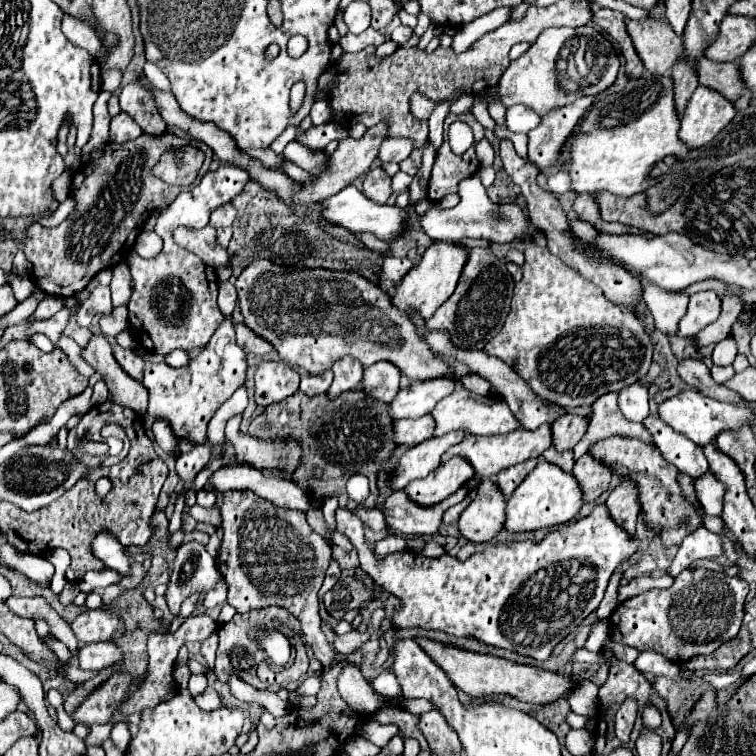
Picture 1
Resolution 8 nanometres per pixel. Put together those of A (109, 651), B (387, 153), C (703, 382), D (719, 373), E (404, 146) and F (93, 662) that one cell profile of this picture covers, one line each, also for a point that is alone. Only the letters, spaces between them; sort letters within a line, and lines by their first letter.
A F
B E
C
D

